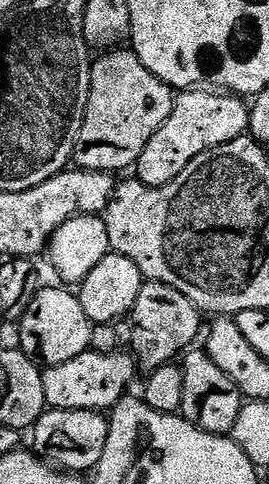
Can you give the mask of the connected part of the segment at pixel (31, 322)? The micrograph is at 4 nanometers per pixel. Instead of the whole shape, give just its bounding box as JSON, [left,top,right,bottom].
[18,286,93,366]

